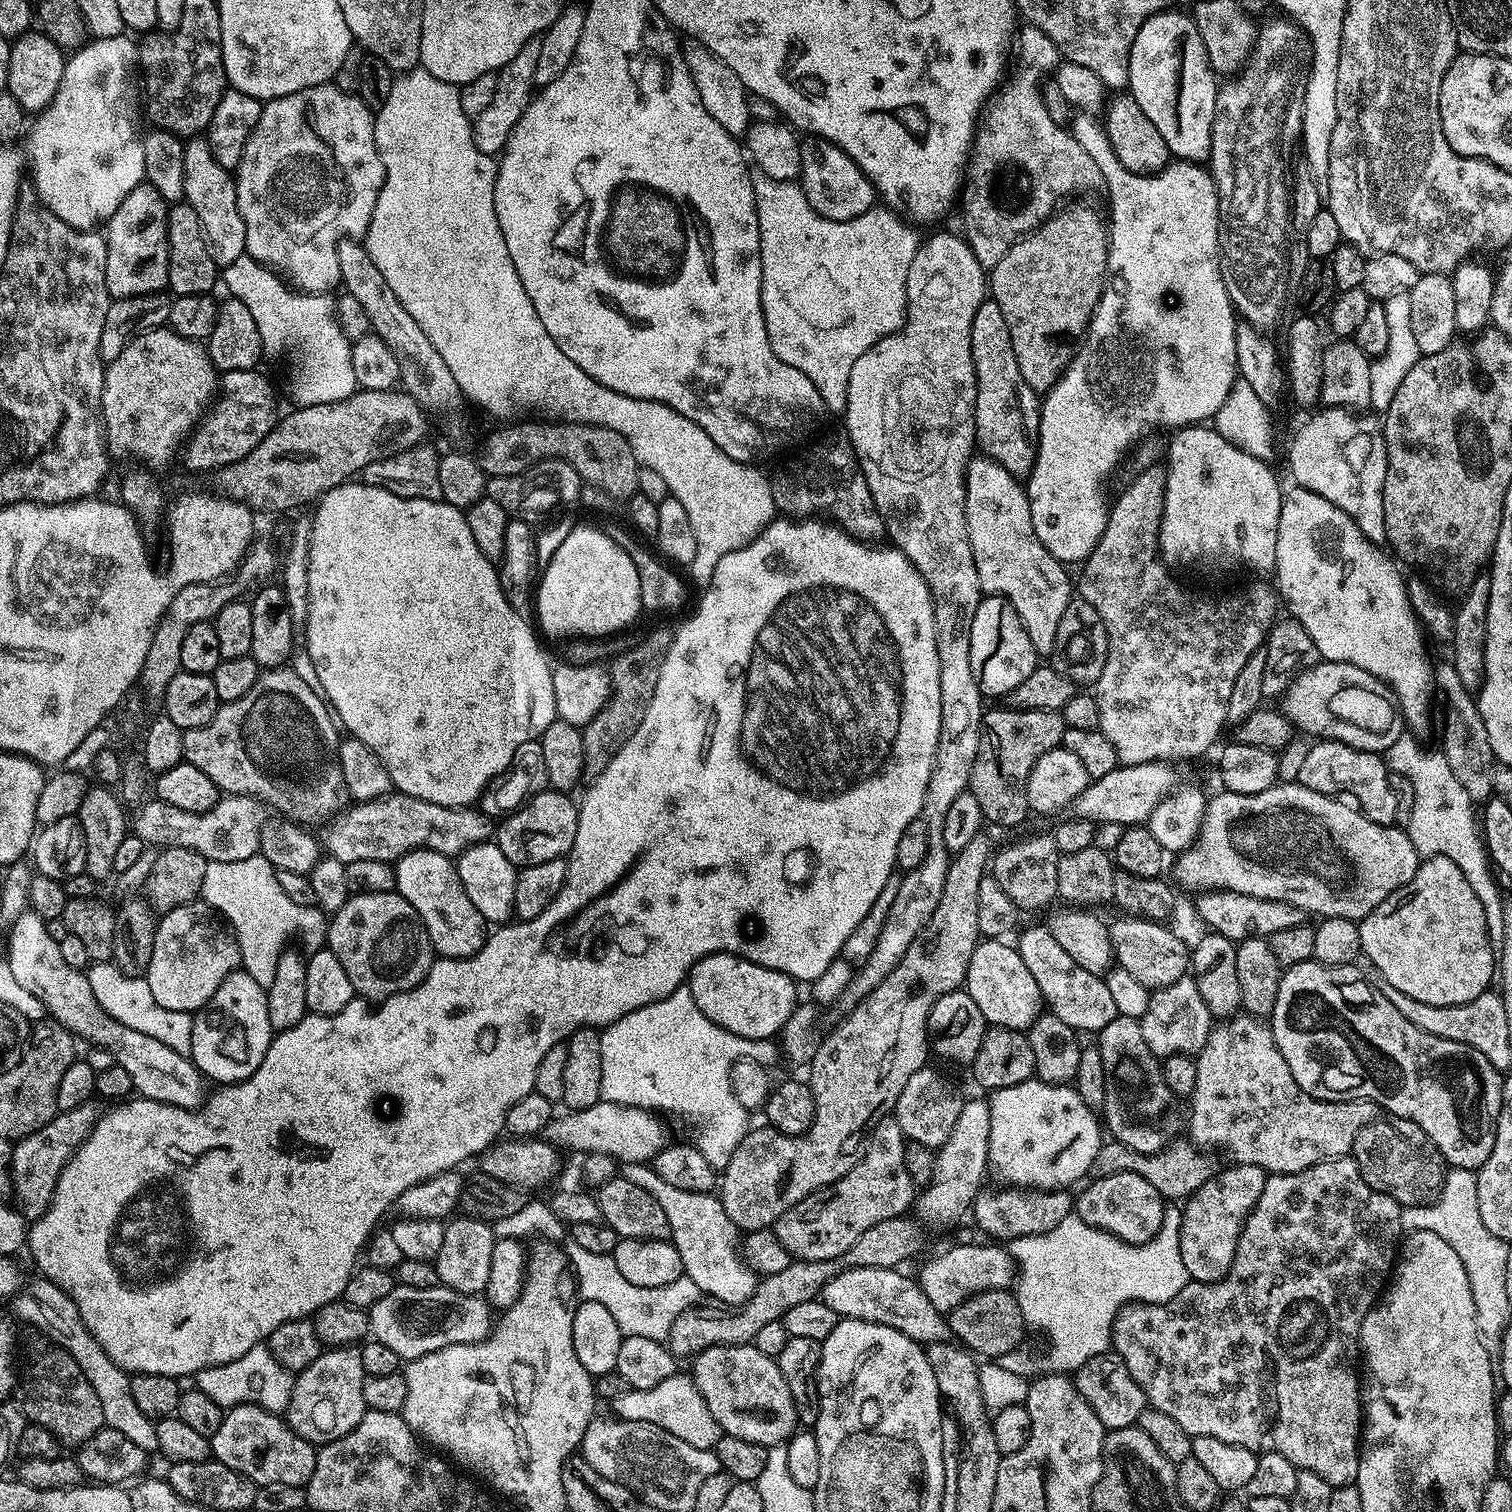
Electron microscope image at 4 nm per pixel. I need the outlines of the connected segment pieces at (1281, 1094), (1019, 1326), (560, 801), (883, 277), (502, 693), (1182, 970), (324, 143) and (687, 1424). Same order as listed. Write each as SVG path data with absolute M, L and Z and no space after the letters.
M1237 1014L1225 1022L1217 1023L1208 1035L1208 1045L1195 1057L1195 1064L1197 1081L1190 1097L1190 1103L1192 1103L1191 1139L1196 1142L1205 1140L1208 1144L1228 1144L1229 1150L1232 1151L1231 1159L1233 1161L1241 1164L1257 1164L1259 1168L1269 1174L1301 1172L1312 1164L1321 1164L1323 1160L1338 1160L1347 1157L1351 1153L1352 1143L1358 1130L1362 1130L1362 1126L1366 1126L1378 1116L1378 1106L1372 1100L1319 1100L1306 1094L1306 1090L1302 1090L1302 1086L1298 1086L1298 1082L1294 1082L1294 1074L1290 1074L1290 1066L1286 1066L1286 1058L1282 1058L1282 1050L1278 1050L1278 1046L1274 1042L1271 1027L1257 1017L1247 1014Z
M992 1290L990 1292L983 1292L978 1296L972 1296L971 1299L959 1304L954 1311L947 1313L946 1319L951 1335L955 1337L963 1347L967 1348L969 1352L975 1354L977 1357L999 1358L1017 1351L1017 1349L1023 1345L1020 1343L1024 1340L1026 1323L1024 1314L1018 1306L1015 1295L1013 1295L1011 1291Z
M545 790L499 821L494 832L494 843L517 869L529 868L538 862L558 860L571 852L580 817L577 801L571 798L567 792Z
M753 171L752 189L756 199L758 230L760 231L760 257L762 258L760 301L764 311L766 334L770 338L770 346L774 350L774 354L780 356L782 363L802 370L802 374L806 374L806 378L810 378L810 382L814 382L818 394L822 394L825 409L829 413L842 414L848 405L848 383L850 382L850 370L854 370L854 362L858 362L858 358L862 358L862 354L866 354L866 350L873 348L882 338L900 331L907 321L908 295L906 294L906 286L910 278L910 262L914 262L916 249L922 243L921 237L916 237L917 229L911 223L905 222L887 206L874 206L870 210L866 210L866 214L858 214L858 218L831 220L830 218L822 218L814 210L814 206L810 206L810 202L800 189L799 183L775 180L766 174Z
M349 482L349 483L347 483L347 484L339 484L339 485L338 485L338 486L337 486L337 488L335 488L335 489L334 489L334 490L330 490L330 491L329 491L329 492L328 492L328 493L326 493L326 495L324 495L324 496L321 496L321 497L320 497L320 499L319 499L319 501L318 501L318 503L317 503L317 504L316 504L316 505L315 505L315 508L314 508L314 511L316 511L316 513L314 513L314 514L313 514L313 516L312 516L312 520L311 520L311 519L310 519L310 531L309 531L309 533L308 533L308 573L309 573L309 574L310 574L310 582L309 582L309 583L308 583L308 619L307 619L307 621L306 621L306 629L307 629L307 628L308 628L308 641L306 641L306 647L307 647L307 650L308 650L308 653L309 653L309 654L310 654L310 662L314 662L314 670L318 670L318 682L322 682L322 695L323 695L323 697L324 697L324 699L325 699L325 701L327 701L327 703L328 703L328 704L329 704L329 705L330 705L330 708L331 708L331 711L332 711L332 712L333 712L333 713L335 713L335 715L336 715L336 716L337 716L337 717L338 717L338 720L339 720L339 723L340 723L340 724L341 724L341 725L343 725L343 727L344 727L344 724L345 724L345 726L346 726L346 727L348 727L348 732L347 732L347 735L348 735L348 736L349 736L349 737L355 737L355 738L356 738L356 739L358 739L358 740L360 740L360 741L362 741L362 743L364 743L364 744L365 744L365 746L367 746L367 747L369 747L369 748L370 748L370 750L372 750L372 751L373 751L373 752L374 752L374 754L376 754L376 755L377 755L377 756L378 756L378 758L379 758L379 759L380 759L380 762L381 762L381 764L382 764L382 766L384 766L384 767L385 767L385 768L386 768L386 770L387 770L387 771L388 771L388 772L389 772L389 776L390 776L390 778L391 778L391 779L392 779L392 787L393 787L393 789L395 789L395 791L396 791L396 792L397 792L397 793L400 793L400 794L403 794L403 795L405 795L405 796L413 796L413 797L414 797L414 798L422 798L422 799L423 799L423 800L425 800L425 801L426 801L426 802L434 802L434 806L446 806L446 807L447 807L447 808L467 808L467 807L469 807L469 806L472 806L472 805L475 805L475 804L476 804L476 803L477 803L477 801L479 801L479 799L480 799L480 797L481 797L481 796L483 796L483 795L484 795L484 790L485 790L485 788L487 788L487 787L488 787L488 784L489 784L489 782L491 782L491 780L492 780L492 779L494 779L494 777L495 777L495 776L497 776L497 775L498 775L498 774L502 774L502 770L506 770L506 766L510 766L510 762L511 762L511 761L512 761L512 759L513 759L513 758L514 758L514 750L518 750L518 746L522 746L522 742L530 742L530 741L531 741L531 740L540 740L540 738L541 738L541 736L542 736L542 734L543 734L543 732L544 732L544 731L545 731L545 730L546 730L546 728L547 728L547 727L548 727L548 726L550 726L550 724L551 724L551 723L553 723L553 722L555 722L555 720L557 720L557 718L558 718L558 717L557 717L557 714L556 714L556 703L555 703L555 702L554 702L554 682L553 682L553 681L552 681L552 670L553 670L553 665L552 665L552 664L551 664L551 663L549 663L549 664L548 664L548 660L547 660L547 658L546 658L546 657L544 657L544 652L543 652L543 650L542 650L542 649L540 649L540 644L539 644L539 642L538 642L538 641L536 641L536 636L537 636L537 633L536 633L536 632L535 632L535 631L534 631L534 628L533 628L533 632L534 632L534 633L532 633L532 628L531 628L531 626L530 626L530 625L528 625L528 624L527 624L527 623L528 623L528 622L529 622L529 621L528 621L528 620L527 620L527 619L525 619L525 617L522 617L522 616L520 616L520 615L519 615L519 614L518 614L518 613L517 613L517 612L515 612L515 611L514 611L514 609L512 609L512 607L511 607L511 606L510 606L510 602L506 602L506 594L502 594L502 586L501 586L501 585L500 585L500 573L499 573L499 571L498 571L498 568L497 568L497 565L496 565L496 564L495 564L495 563L494 563L494 561L492 561L492 560L491 560L491 559L490 559L490 558L486 558L486 554L482 554L482 550L478 550L478 546L477 546L477 545L476 545L476 543L475 543L475 542L474 542L474 534L470 534L470 526L469 526L469 525L468 525L468 518L467 518L467 515L465 515L465 513L464 513L464 512L463 512L463 511L461 511L461 509L458 509L458 508L455 508L455 507L454 507L454 506L450 506L450 505L449 505L449 504L445 504L445 503L444 503L444 501L443 501L443 500L419 500L419 499L418 499L418 498L402 498L402 497L401 497L401 496L399 496L399 495L398 495L398 494L390 494L390 490L382 490L382 489L381 489L381 488L379 488L379 487L378 487L378 486L370 486L370 485L369 485L369 484L366 484L366 483L363 483L363 482Z
M1132 918L1136 920L1111 921L1112 945L1115 948L1115 961L1150 990L1170 986L1170 982L1178 982L1178 978L1189 975L1190 948L1184 945L1180 936L1175 936L1163 923L1152 918Z
M335 83L319 84L306 90L298 90L294 94L286 94L282 98L267 101L260 109L258 126L250 134L246 142L246 150L242 150L242 162L235 169L236 201L238 210L246 226L246 252L254 257L259 264L265 265L288 280L293 289L313 294L331 293L331 288L341 287L340 271L338 270L338 246L341 240L359 241L368 233L370 218L374 214L374 206L378 202L378 194L384 185L384 167L378 146L374 142L374 112L367 107L354 92L343 92Z
M677 1374L666 1378L666 1382L658 1382L658 1386L650 1386L650 1390L638 1390L637 1388L624 1390L624 1393L613 1402L612 1408L611 1411L621 1419L650 1422L654 1426L662 1426L662 1430L670 1430L674 1438L682 1438L682 1442L690 1442L690 1446L695 1448L715 1449L722 1435L720 1424L714 1418L714 1414L710 1414L710 1406L706 1404L706 1398L702 1398L695 1380L688 1374L684 1376Z

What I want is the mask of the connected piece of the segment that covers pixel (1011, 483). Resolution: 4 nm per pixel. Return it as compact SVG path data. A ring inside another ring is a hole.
M977 455L968 463L968 479L966 480L966 526L968 541L974 554L974 566L978 570L980 591L993 596L1005 596L1018 610L1018 618L1022 618L1022 626L1026 626L1026 634L1030 634L1030 642L1037 654L1051 653L1054 638L1058 634L1058 622L1062 622L1062 613L1074 599L1074 584L1068 581L1069 569L1042 546L1032 521L1032 501L1028 498L1025 485L1017 477L1010 474L998 462L989 456Z

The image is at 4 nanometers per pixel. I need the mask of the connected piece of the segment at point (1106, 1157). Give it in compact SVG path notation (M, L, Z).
M1112 1138L1101 1143L1098 1154L1092 1163L1096 1176L1109 1176L1119 1172L1129 1172L1130 1174L1142 1174L1154 1190L1158 1190L1160 1195L1168 1202L1180 1202L1189 1196L1193 1196L1203 1184L1215 1176L1218 1171L1218 1163L1212 1156L1207 1156L1204 1152L1199 1152L1197 1145L1191 1139L1173 1139L1157 1152L1139 1152L1130 1146L1120 1143Z

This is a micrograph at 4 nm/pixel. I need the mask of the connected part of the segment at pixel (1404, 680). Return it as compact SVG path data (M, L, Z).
M1292 486L1289 492L1287 489L1283 493L1274 569L1279 599L1288 603L1291 619L1306 626L1306 632L1314 638L1314 646L1318 646L1324 660L1358 666L1387 684L1405 725L1413 736L1424 738L1432 728L1432 695L1438 692L1436 674L1432 664L1424 664L1428 660L1428 648L1424 645L1426 632L1409 596L1406 576L1396 567L1397 561L1381 545L1368 540L1346 510L1322 494L1299 486Z

